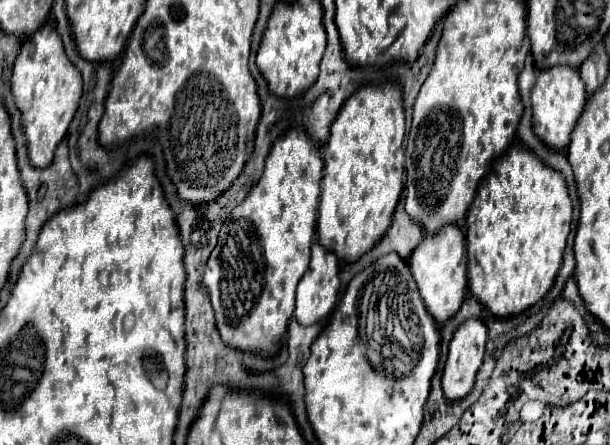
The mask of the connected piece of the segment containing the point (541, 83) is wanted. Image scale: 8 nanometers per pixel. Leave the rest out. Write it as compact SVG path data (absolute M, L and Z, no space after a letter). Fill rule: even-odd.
M556 66L556 70L542 70L530 92L532 126L534 126L536 136L554 150L566 148L570 142L570 132L578 116L582 114L586 98L588 94L580 78L580 72L572 70L572 66Z

